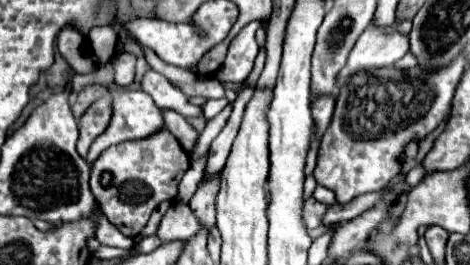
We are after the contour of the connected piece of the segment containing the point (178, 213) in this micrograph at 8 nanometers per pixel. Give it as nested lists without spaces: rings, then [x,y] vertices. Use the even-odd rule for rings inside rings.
[[[174,203],[166,215],[162,217],[156,235],[166,243],[166,241],[184,241],[188,239],[200,225],[196,223],[196,217],[192,215],[190,207],[184,203]]]

